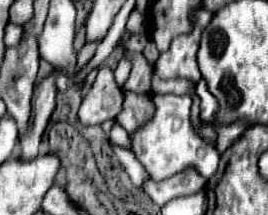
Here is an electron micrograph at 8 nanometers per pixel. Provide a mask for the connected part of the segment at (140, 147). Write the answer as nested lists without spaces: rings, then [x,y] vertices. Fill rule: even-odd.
[[[154,95],[156,115],[148,121],[142,129],[138,129],[130,141],[136,153],[136,159],[144,165],[146,173],[154,181],[162,181],[182,173],[186,169],[196,169],[204,179],[210,179],[218,169],[218,151],[208,147],[192,129],[190,125],[190,97],[176,97],[176,95]]]

